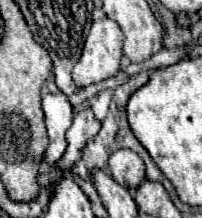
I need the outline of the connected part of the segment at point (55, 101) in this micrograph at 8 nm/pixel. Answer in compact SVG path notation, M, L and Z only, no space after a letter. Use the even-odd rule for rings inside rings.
M46 94L42 98L42 110L50 144L44 152L44 162L54 164L66 152L66 130L72 124L72 106L64 94Z

